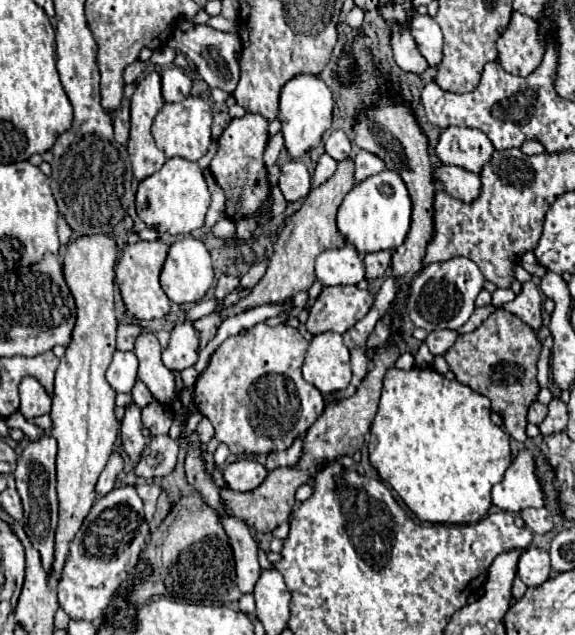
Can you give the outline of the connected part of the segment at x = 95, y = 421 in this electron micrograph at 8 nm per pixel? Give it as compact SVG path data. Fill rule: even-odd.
M109 234L79 236L67 244L63 274L67 286L77 304L77 324L73 340L67 346L65 356L55 374L53 392L53 430L51 436L57 440L57 495L59 501L57 534L55 534L55 562L53 576L61 576L71 536L81 528L83 518L91 510L97 494L95 484L105 468L113 444L119 434L119 422L115 420L115 390L107 384L105 372L115 352L115 330L117 318L113 308L115 296L115 260L117 242Z

